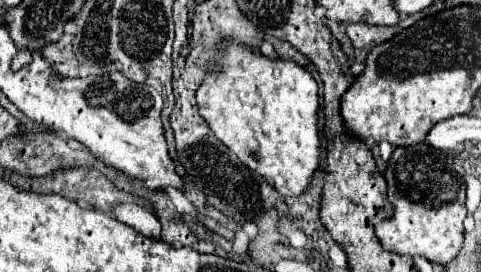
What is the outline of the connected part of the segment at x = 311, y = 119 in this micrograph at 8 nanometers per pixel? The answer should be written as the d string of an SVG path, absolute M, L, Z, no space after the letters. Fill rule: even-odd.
M223 37L217 43L217 67L197 89L199 115L251 171L273 179L281 195L301 195L319 165L317 83L295 61L265 57L253 47Z

